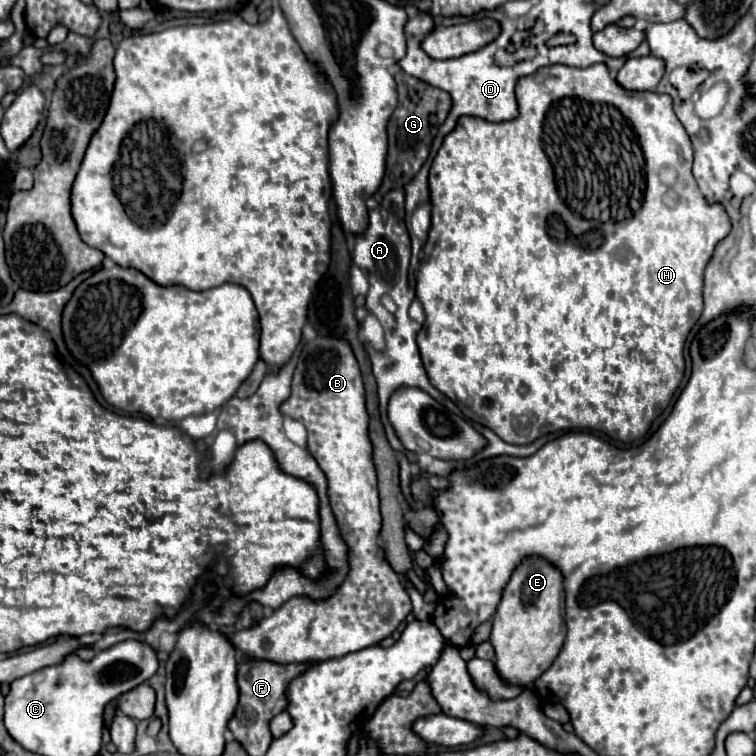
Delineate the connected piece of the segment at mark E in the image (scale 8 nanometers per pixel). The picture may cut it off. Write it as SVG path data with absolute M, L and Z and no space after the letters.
M526 557L504 587L492 625L490 643L496 649L494 663L500 677L508 683L532 685L552 665L566 637L562 573L542 557Z

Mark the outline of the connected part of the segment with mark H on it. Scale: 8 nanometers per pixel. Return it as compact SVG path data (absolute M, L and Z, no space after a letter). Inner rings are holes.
M596 63L586 69L568 65L540 67L536 73L516 81L516 99L518 117L512 121L490 123L480 117L460 117L456 127L444 137L430 167L432 227L424 245L424 259L416 283L416 295L426 313L426 321L418 333L422 363L430 383L438 391L448 395L468 419L490 427L506 443L526 445L552 433L552 429L592 429L602 431L616 441L632 443L646 435L652 421L668 407L684 377L684 343L702 313L702 275L716 243L730 233L730 217L720 203L708 203L704 199L692 177L692 143L672 109L670 95L624 91L610 75L610 69L604 63ZM662 167L682 169L682 181L678 181L676 187L662 185L658 179Z

